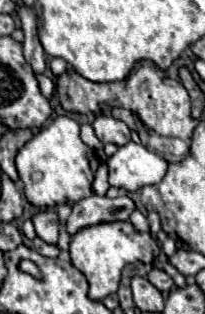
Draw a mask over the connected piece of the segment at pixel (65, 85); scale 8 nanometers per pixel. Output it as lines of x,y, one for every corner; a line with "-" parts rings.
73,69
59,75
57,79
57,95
65,111
73,113
95,113
95,83
87,81

